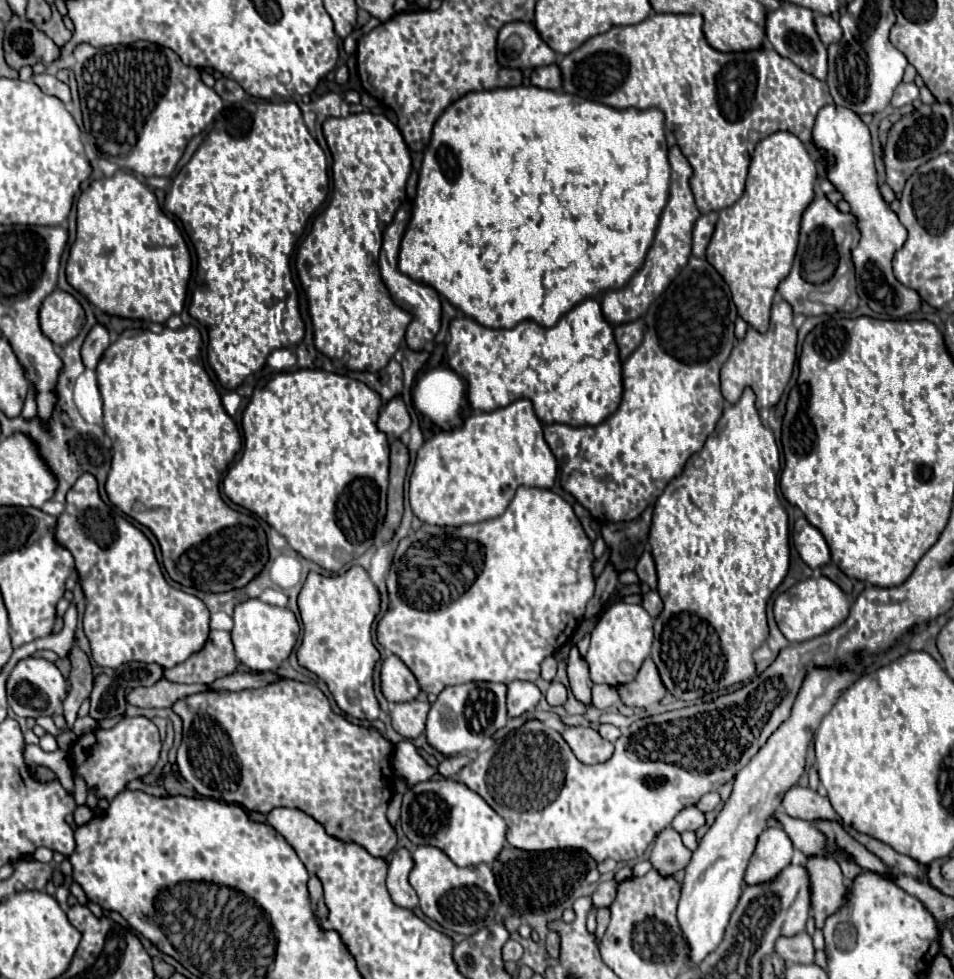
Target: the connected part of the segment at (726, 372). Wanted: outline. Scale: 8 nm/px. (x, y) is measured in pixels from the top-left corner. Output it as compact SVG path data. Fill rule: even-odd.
M779 300L771 308L771 324L767 332L757 332L749 326L743 340L739 340L721 368L721 392L727 402L735 404L745 386L753 388L757 396L757 408L771 408L779 402L795 366L795 344L797 344L797 330L793 326L793 310L785 300Z

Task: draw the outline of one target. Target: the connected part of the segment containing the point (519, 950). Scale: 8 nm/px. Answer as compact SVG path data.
M509 939L502 948L502 958L504 961L518 962L523 952L524 949L519 942Z

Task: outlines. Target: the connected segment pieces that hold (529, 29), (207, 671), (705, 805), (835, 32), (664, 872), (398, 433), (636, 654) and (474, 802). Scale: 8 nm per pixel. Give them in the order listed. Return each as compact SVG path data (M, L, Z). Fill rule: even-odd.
M505 24L497 36L497 60L503 68L539 68L557 62L557 54L539 38L533 24Z
M211 630L207 644L195 654L191 654L183 664L169 668L163 676L177 684L211 684L219 676L237 670L237 658L233 652L233 642L229 632Z
M709 792L707 796L703 796L701 800L699 800L699 804L697 804L697 808L701 810L701 812L711 812L717 804L719 804L719 792Z
M817 14L815 16L815 24L817 24L817 32L819 32L819 38L823 40L825 46L833 44L835 40L841 40L843 32L839 28L839 24L831 18L831 16L823 16L823 14Z
M671 826L661 830L655 846L651 850L651 864L661 876L673 876L675 872L687 868L691 860L691 850L683 846L679 832L675 832Z
M401 396L393 398L379 414L379 420L377 420L377 428L387 434L389 438L401 438L411 426L411 418L409 418L409 412L401 400Z
M615 602L599 618L595 630L591 632L591 646L585 656L589 664L589 676L595 684L621 686L635 680L643 660L651 652L653 642L653 618L639 604Z
M427 780L421 784L415 784L403 794L403 806L401 806L401 826L405 836L415 846L435 846L443 850L457 866L477 866L481 862L493 864L505 844L505 822L503 818L473 790L469 790L465 784L459 784L455 780Z

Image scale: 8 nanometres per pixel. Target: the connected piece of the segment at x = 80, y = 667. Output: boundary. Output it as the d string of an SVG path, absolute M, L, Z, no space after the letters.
M73 646L69 660L71 662L71 674L69 674L71 688L63 702L63 716L65 716L67 728L73 726L81 702L89 698L91 688L93 688L93 674L91 674L91 664L89 664L87 654L79 646Z

